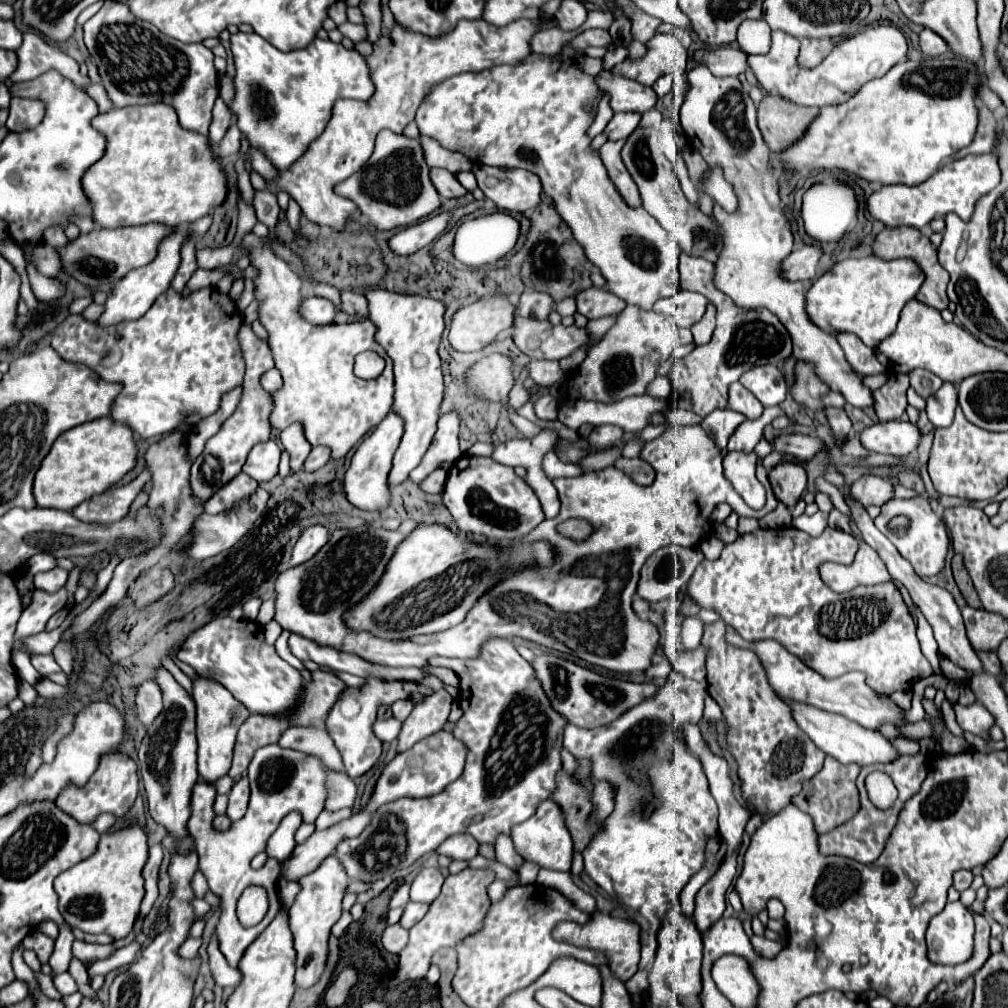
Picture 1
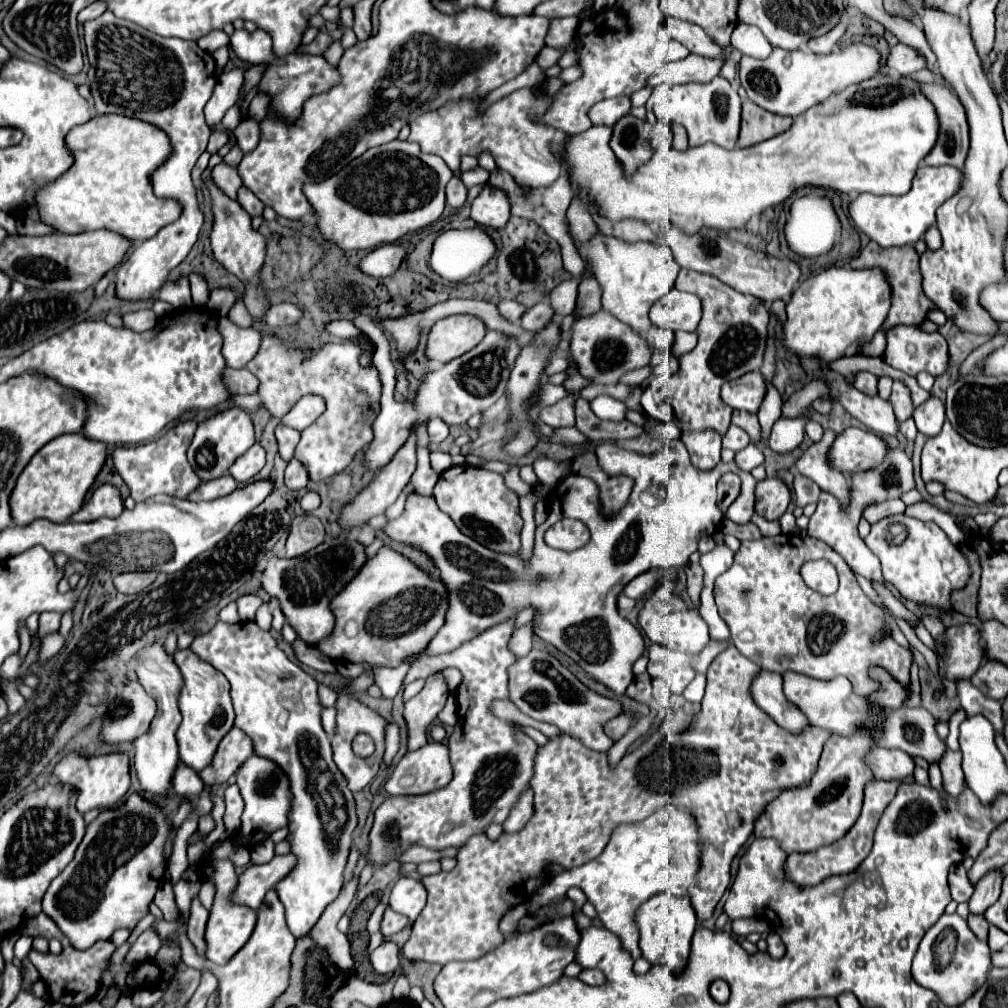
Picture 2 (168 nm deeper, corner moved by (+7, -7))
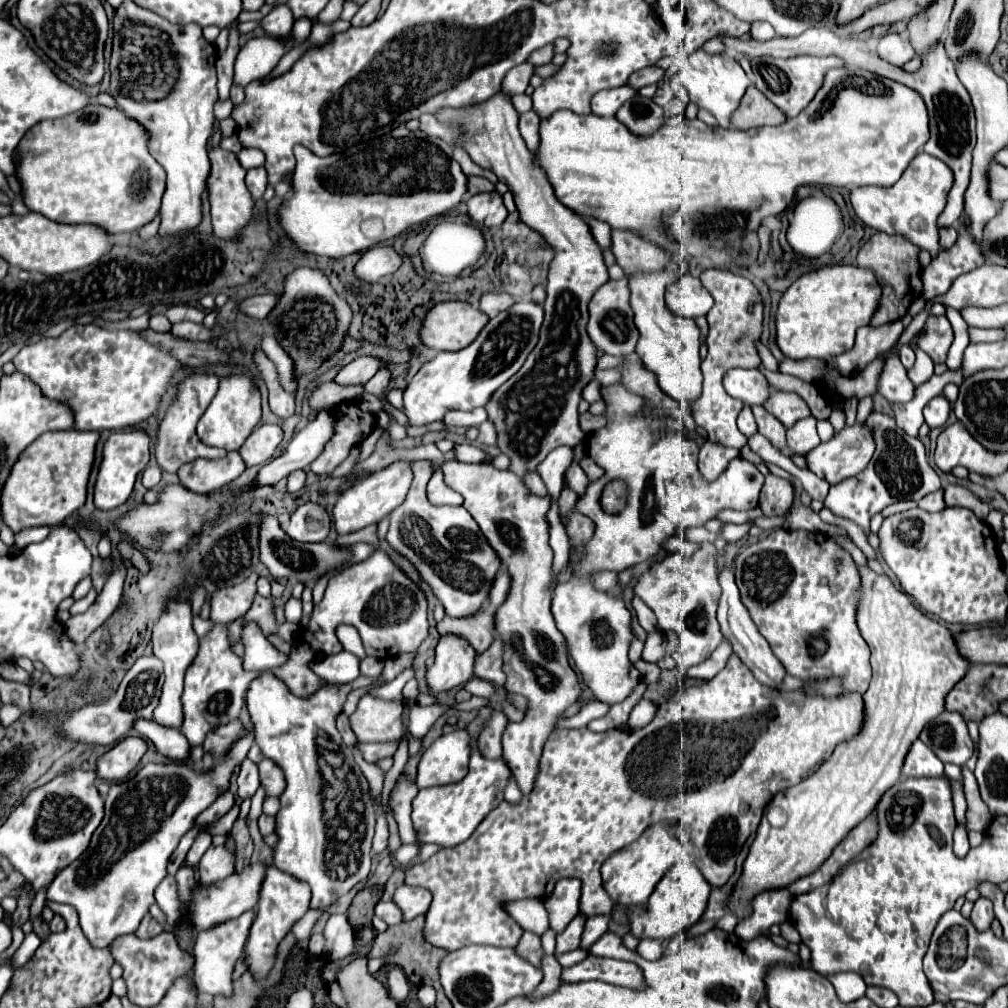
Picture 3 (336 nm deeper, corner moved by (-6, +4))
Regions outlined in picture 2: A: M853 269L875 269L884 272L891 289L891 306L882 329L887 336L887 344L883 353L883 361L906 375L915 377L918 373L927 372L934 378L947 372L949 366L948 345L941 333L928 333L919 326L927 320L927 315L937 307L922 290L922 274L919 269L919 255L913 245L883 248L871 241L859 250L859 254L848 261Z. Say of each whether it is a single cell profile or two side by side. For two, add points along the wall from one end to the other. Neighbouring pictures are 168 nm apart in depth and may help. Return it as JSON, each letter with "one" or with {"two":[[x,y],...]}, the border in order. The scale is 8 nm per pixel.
{"A":{"two":[[918,326],[897,324],[885,330]]}}

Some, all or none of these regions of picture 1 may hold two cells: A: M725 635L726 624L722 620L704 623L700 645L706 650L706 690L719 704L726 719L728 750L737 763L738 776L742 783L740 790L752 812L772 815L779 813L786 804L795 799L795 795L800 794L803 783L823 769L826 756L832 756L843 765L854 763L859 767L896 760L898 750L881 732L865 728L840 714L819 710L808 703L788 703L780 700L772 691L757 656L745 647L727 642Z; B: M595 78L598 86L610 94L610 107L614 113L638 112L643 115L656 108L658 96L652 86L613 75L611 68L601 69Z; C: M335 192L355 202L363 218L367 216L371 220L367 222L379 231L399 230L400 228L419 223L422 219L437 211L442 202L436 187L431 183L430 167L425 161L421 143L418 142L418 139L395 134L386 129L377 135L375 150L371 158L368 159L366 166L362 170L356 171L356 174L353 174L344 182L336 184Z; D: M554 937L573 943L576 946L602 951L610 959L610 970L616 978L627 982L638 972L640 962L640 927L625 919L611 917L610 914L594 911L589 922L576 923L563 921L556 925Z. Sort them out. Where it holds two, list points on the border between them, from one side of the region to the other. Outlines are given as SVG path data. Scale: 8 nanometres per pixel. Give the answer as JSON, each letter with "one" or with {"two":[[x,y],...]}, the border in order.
{"A":{"two":[[788,703],[791,717],[795,723],[826,755]]},"B":"one","C":"one","D":"one"}

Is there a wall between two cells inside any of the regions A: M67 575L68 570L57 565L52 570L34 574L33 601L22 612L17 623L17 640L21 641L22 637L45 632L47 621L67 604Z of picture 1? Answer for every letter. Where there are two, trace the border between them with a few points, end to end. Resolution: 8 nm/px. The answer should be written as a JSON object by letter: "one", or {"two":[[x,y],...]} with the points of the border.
{"A":{"two":[[64,586],[51,592],[44,589],[35,589]]}}

